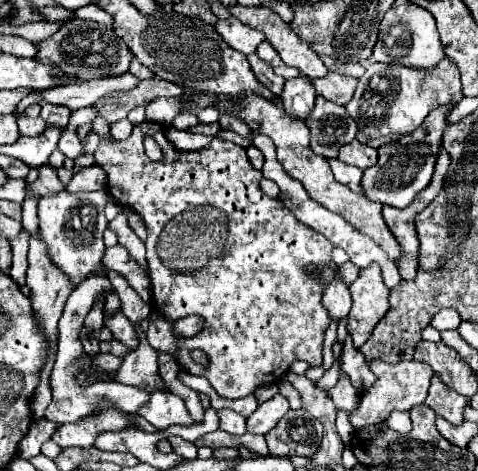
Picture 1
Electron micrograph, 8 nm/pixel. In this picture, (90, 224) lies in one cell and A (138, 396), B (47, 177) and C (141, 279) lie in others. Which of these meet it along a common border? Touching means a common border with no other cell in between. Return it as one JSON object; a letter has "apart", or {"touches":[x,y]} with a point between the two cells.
{"A":{"touches":[84,280]},"B":{"touches":[51,194]},"C":{"touches":[103,258]}}

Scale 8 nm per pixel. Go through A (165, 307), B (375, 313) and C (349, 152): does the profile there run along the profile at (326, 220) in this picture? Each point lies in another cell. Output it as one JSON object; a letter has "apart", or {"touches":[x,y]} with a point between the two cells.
{"A":{"touches":[306,224]},"B":{"touches":[369,264]},"C":"apart"}

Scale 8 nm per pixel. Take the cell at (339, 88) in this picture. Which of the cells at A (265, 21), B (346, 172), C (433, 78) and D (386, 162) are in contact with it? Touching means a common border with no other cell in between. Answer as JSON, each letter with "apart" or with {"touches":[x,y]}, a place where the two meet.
{"A":{"touches":[318,76]},"B":"apart","C":{"touches":[353,92]},"D":"apart"}

